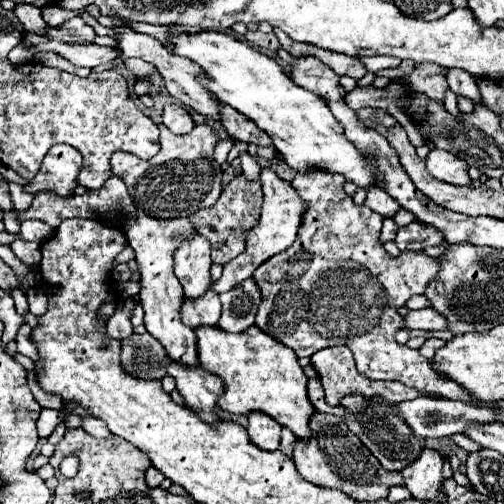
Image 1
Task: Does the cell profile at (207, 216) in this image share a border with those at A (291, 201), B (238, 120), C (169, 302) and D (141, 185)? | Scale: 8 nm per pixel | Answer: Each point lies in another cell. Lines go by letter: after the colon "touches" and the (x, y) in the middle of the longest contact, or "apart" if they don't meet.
A: touches (252, 226)
B: apart
C: touches (193, 224)
D: touches (208, 207)

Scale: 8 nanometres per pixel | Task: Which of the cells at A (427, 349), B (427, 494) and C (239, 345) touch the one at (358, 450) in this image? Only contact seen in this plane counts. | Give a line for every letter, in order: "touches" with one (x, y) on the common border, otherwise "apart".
A: apart
B: touches (402, 477)
C: touches (311, 430)

